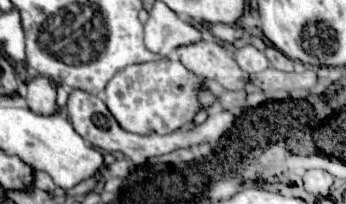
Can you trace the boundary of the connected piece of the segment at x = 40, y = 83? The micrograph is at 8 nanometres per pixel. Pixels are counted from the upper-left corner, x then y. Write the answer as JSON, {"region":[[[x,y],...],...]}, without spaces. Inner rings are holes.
{"region":[[[36,76],[34,80],[28,82],[28,92],[26,92],[26,104],[32,112],[36,114],[56,114],[56,86],[52,80],[46,76]]]}

